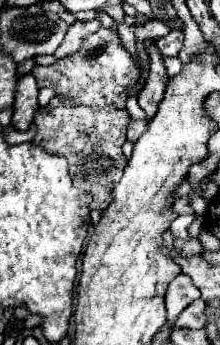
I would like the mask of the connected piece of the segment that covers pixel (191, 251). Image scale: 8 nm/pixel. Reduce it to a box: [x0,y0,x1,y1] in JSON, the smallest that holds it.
[175,239,203,257]

